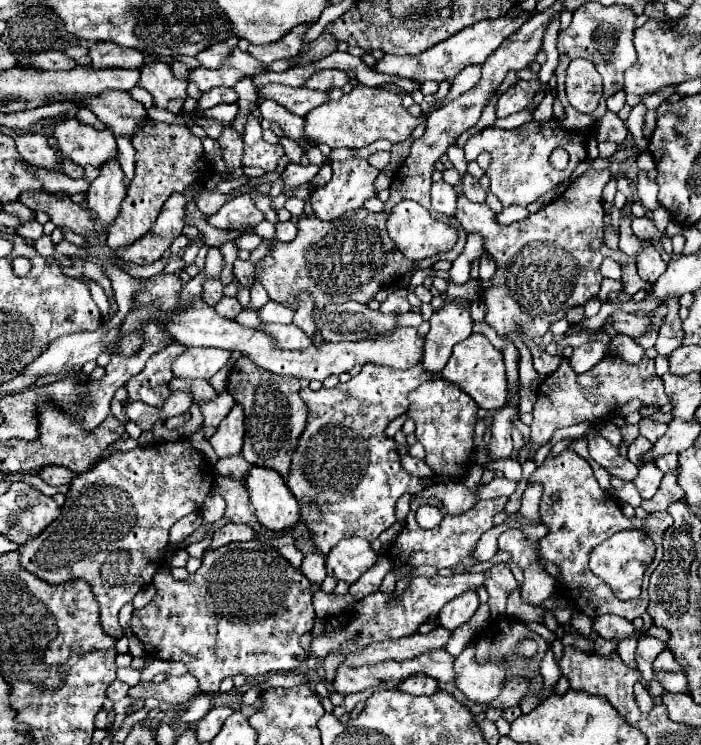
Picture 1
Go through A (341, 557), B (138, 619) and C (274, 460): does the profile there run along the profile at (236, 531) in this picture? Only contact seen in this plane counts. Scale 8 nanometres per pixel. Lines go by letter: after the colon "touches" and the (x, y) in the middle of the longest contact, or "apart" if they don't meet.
A: apart
B: touches (243, 540)
C: apart

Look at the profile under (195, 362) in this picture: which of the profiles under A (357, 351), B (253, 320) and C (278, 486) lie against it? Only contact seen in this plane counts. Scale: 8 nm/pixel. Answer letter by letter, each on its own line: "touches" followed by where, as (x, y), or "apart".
A: touches (211, 347)
B: apart
C: apart

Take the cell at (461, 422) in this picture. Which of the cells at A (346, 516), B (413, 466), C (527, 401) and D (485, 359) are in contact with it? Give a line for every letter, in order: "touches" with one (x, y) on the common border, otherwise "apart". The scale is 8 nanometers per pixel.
A: touches (412, 391)
B: touches (428, 467)
C: apart
D: touches (462, 390)

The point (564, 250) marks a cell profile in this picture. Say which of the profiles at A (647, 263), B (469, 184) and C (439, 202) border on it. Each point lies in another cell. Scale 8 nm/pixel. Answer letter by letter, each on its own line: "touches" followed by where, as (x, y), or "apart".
A: apart
B: touches (471, 200)
C: touches (456, 205)

